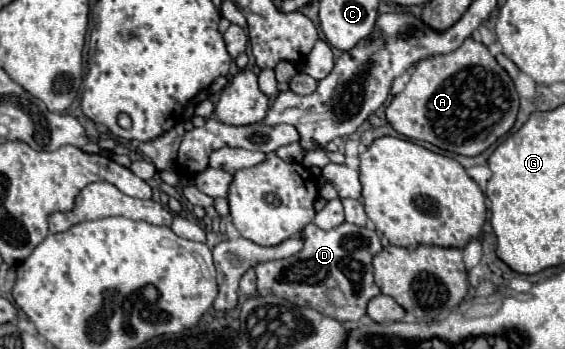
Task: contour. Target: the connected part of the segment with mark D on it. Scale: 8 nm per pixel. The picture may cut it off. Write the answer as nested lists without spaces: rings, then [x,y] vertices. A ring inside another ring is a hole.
[[[309,223],[303,227],[299,237],[303,239],[303,249],[297,255],[255,265],[257,293],[279,295],[289,303],[323,311],[323,315],[331,315],[339,321],[359,321],[367,311],[369,299],[381,293],[381,289],[373,283],[371,267],[371,259],[383,249],[379,235],[351,223],[341,223],[331,231],[323,231]],[[329,291],[341,291],[345,305],[335,305],[327,295]]]

